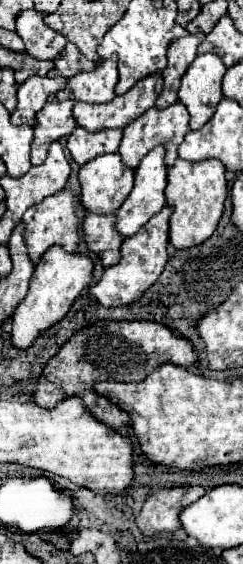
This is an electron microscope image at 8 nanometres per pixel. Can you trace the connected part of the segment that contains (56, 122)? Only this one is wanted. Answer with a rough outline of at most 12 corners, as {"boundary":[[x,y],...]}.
{"boundary":[[73,99],[45,103],[37,113],[31,163],[41,165],[47,149],[71,135]]}

